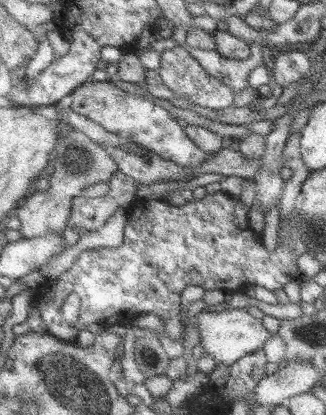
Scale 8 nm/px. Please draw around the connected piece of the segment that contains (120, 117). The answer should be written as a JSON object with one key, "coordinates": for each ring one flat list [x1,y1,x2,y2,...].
{"coordinates":[[89,82,79,86,68,99,70,109,94,123,98,123,104,130,114,134,119,139,126,139,154,155,168,159,184,167,194,167,206,163,214,154,202,152,198,145,186,136,184,128,166,111,165,107,157,105,156,100,129,94,118,89,110,82]]}

